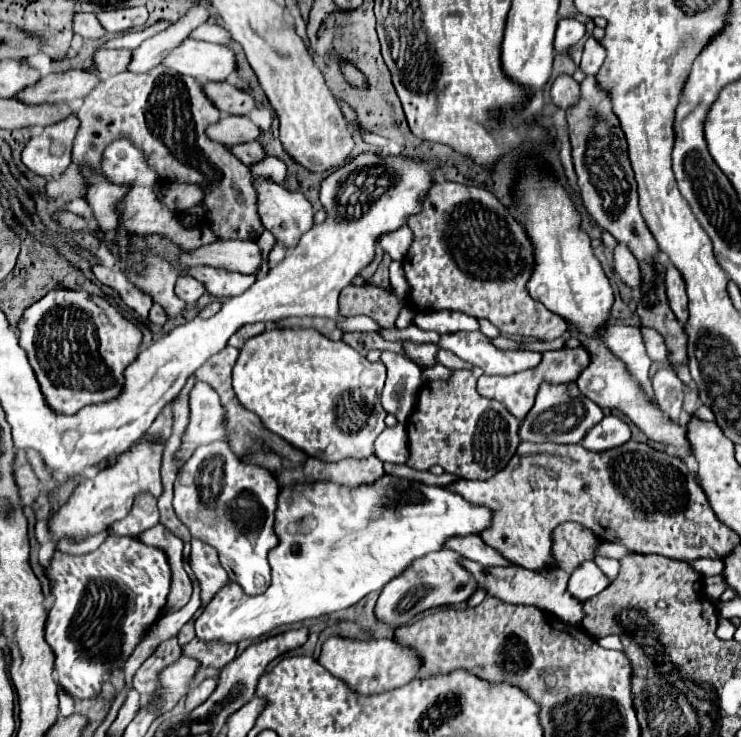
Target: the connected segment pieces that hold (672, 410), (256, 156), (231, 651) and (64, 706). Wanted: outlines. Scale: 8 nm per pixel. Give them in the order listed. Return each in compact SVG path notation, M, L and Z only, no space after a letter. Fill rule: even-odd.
M662 367L656 371L652 379L654 395L658 399L658 405L662 405L662 411L670 415L674 421L680 419L682 413L682 397L684 397L684 383L678 379L678 375L670 367Z
M258 141L246 143L246 145L236 145L230 151L236 153L236 157L242 159L242 163L246 163L248 167L254 167L258 161L262 161L266 157L266 151L264 151L262 143L258 143Z
M192 639L188 645L184 645L182 653L198 659L202 667L222 669L226 663L230 663L236 657L236 645L226 645L222 641L214 641L214 645L206 645L204 641Z
M60 689L60 715L62 717L68 717L68 715L72 715L76 709L74 709L74 699L72 697L68 697L68 693L64 693L62 689Z

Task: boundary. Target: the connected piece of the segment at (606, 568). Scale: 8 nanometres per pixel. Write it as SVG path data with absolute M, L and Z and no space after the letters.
M596 557L594 559L598 565L602 565L602 571L610 577L610 579L614 579L616 575L618 575L618 571L620 571L620 561L618 559L604 559L604 557Z

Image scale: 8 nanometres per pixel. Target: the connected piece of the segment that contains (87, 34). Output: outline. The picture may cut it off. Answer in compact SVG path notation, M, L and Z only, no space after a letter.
M78 13L74 17L74 33L82 35L84 39L100 39L100 37L104 37L106 29L100 25L96 15L92 15L92 13Z

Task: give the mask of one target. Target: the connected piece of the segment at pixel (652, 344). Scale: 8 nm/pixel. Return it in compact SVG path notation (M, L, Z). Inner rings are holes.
M642 327L642 333L644 333L644 341L646 341L646 349L648 349L650 359L668 363L668 353L670 351L664 343L664 337L656 329L650 329L650 327Z

